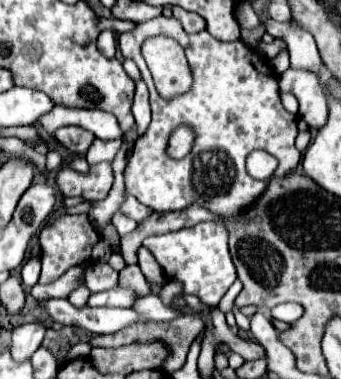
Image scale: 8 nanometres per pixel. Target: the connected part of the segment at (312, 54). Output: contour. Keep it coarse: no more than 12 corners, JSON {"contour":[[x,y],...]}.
{"contour":[[264,20],[289,48],[291,68],[323,78],[323,62],[309,32],[289,22]]}

